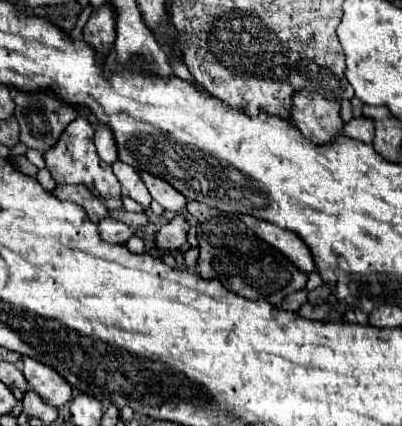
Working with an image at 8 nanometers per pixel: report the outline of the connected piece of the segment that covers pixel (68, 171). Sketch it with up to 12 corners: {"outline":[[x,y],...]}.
{"outline":[[88,116],[42,152],[56,184],[84,184],[108,210],[120,182],[98,158]]}

